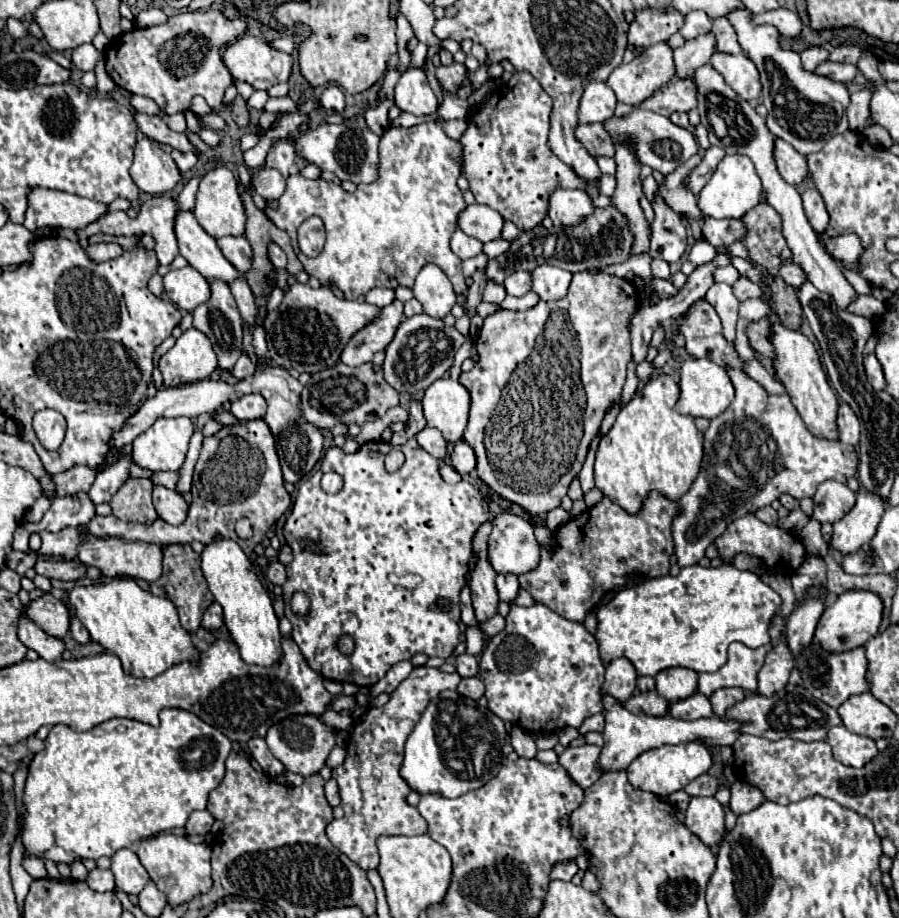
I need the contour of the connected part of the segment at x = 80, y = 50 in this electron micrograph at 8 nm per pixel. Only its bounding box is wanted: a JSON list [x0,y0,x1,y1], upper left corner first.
[72,44,102,72]

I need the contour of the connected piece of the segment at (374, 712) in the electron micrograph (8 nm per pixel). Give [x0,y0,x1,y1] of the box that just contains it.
[326,666,460,868]

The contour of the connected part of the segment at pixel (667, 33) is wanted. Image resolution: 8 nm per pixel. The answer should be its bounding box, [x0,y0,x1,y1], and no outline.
[628,10,684,46]

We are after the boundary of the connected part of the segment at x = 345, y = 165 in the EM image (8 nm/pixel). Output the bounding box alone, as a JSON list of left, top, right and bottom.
[294,114,380,184]

